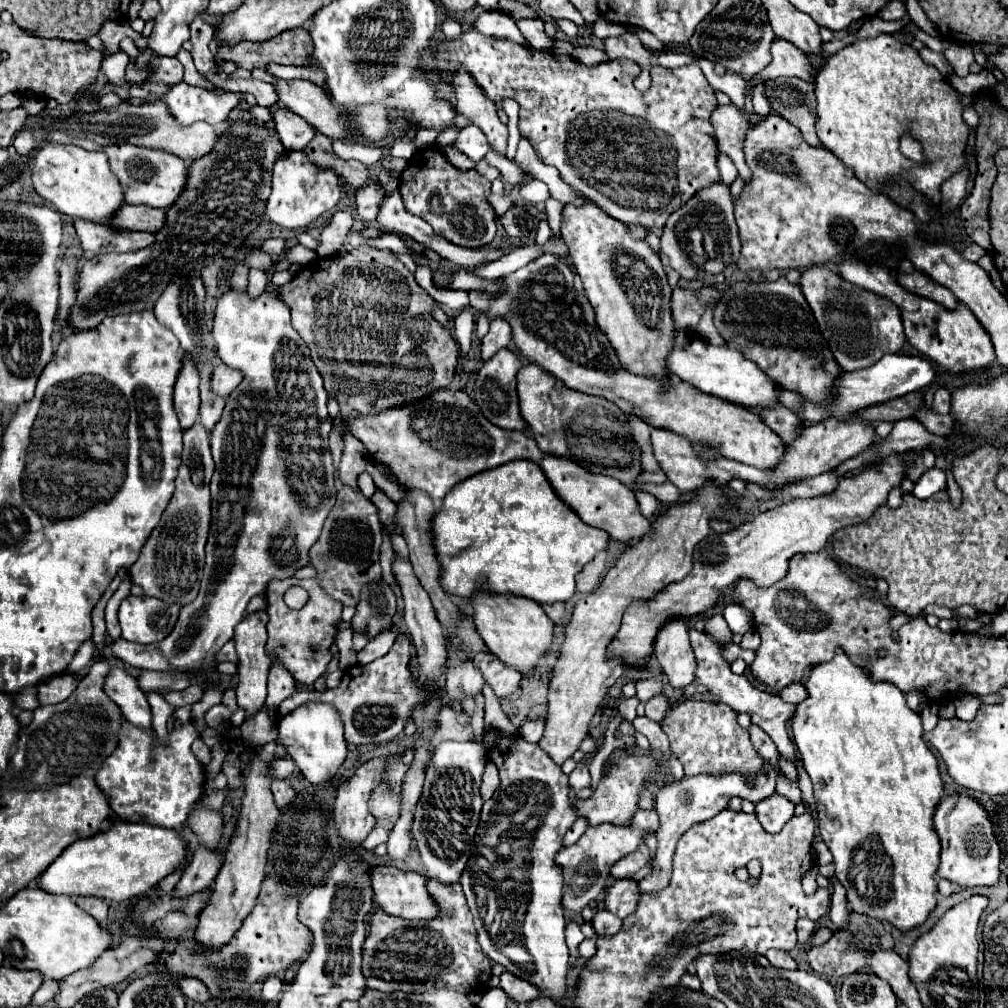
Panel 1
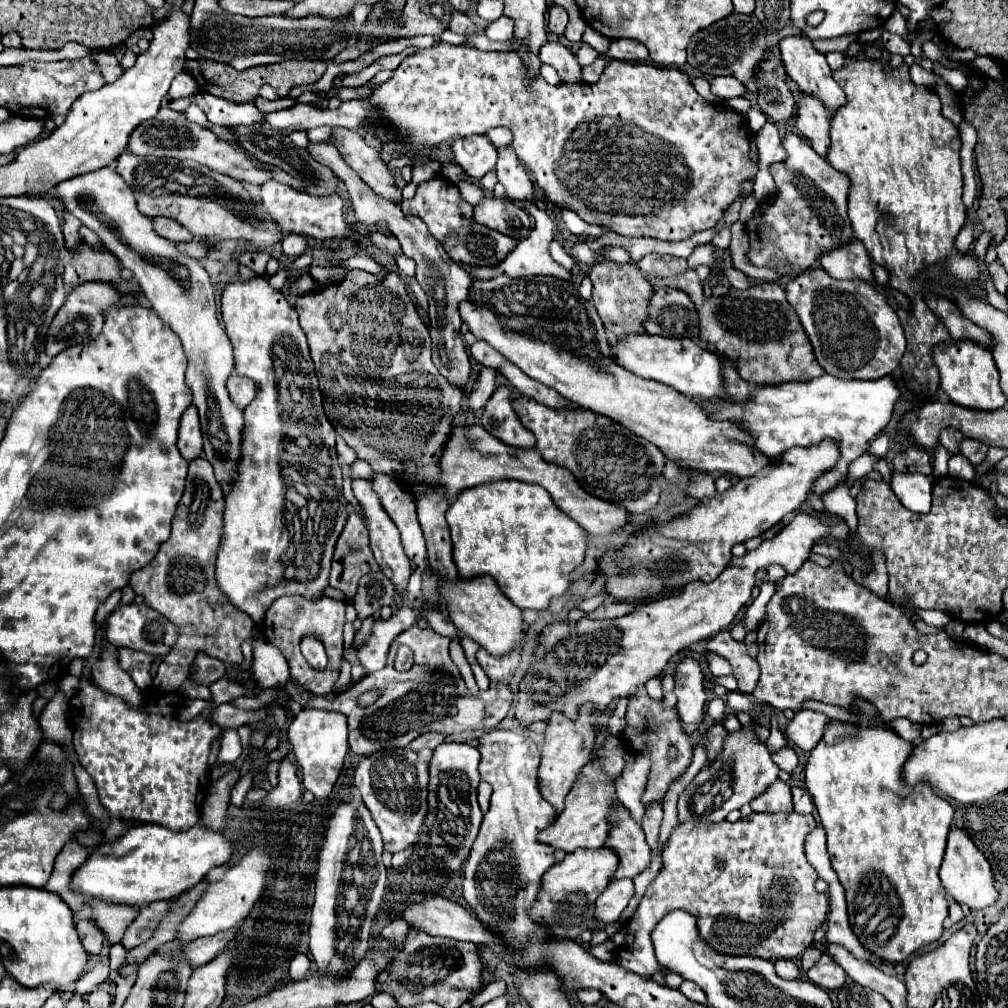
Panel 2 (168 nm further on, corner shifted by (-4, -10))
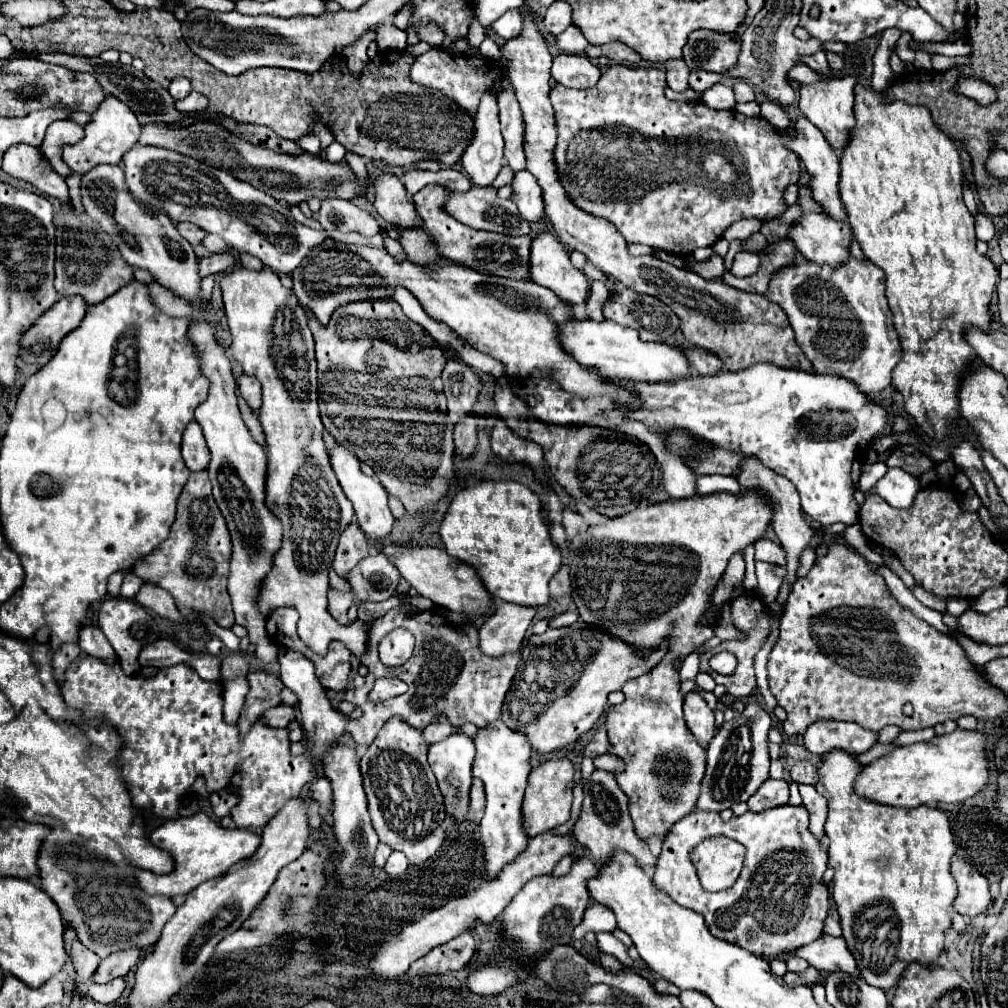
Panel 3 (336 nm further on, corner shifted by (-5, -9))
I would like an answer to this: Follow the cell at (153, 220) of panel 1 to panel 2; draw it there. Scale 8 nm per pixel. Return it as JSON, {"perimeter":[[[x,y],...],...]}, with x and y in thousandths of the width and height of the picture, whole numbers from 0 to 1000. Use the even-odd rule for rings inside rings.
{"perimeter":[[[153,215],[153,225],[155,225],[155,231],[159,231],[161,235],[173,239],[173,241],[185,241],[190,237],[190,231],[187,227],[183,227],[177,219],[173,217],[167,217],[167,215]]]}

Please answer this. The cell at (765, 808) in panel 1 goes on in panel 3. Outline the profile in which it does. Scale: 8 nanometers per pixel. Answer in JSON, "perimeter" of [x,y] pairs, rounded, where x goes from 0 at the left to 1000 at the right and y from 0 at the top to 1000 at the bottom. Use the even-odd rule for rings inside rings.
{"perimeter":[[[763,772],[743,794],[743,804],[755,806],[761,802],[777,800],[783,796],[783,778],[779,774],[767,774]]]}

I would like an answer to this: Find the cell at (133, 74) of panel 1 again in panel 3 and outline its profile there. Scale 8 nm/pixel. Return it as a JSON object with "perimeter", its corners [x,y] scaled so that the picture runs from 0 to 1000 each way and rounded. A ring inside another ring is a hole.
{"perimeter":[[[104,95],[104,99],[96,105],[96,109],[90,113],[90,119],[82,125],[84,135],[76,143],[64,143],[61,145],[61,157],[68,163],[68,167],[74,173],[84,173],[88,167],[94,167],[96,163],[118,163],[122,153],[130,149],[138,135],[140,135],[140,123],[134,115],[134,111],[116,95]]]}

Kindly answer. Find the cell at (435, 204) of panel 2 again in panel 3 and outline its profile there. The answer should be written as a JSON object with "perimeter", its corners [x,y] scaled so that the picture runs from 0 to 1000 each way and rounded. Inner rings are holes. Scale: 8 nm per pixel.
{"perimeter":[[[424,183],[420,188],[416,188],[410,194],[414,212],[418,214],[424,232],[434,240],[436,250],[443,256],[449,258],[451,262],[465,264],[473,270],[481,270],[485,274],[501,274],[501,276],[513,276],[513,278],[523,278],[525,276],[525,246],[527,246],[527,234],[497,234],[491,230],[477,230],[469,228],[461,222],[453,222],[453,218],[441,210],[441,200],[445,196],[443,187],[436,183]]]}

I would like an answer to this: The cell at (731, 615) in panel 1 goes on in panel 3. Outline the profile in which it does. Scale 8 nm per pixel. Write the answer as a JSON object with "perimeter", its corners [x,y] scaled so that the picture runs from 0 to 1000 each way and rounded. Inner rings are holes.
{"perimeter":[[[751,558],[751,575],[753,575],[753,593],[765,601],[771,587],[773,587],[773,581],[775,581],[775,573],[771,573],[767,567],[765,567],[765,562],[759,560],[759,558]]]}

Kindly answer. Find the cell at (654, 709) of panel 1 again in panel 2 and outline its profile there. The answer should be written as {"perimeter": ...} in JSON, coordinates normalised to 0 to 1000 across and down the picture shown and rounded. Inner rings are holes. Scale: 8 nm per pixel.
{"perimeter":[[[649,797],[649,799],[641,801],[639,814],[637,814],[637,822],[639,822],[639,826],[641,826],[641,834],[643,834],[643,838],[645,838],[647,842],[651,840],[655,814],[657,814],[657,801],[655,801],[655,797]]]}

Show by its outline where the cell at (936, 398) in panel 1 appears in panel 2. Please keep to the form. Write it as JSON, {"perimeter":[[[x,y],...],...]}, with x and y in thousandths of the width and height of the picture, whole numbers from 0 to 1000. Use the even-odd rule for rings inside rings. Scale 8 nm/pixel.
{"perimeter":[[[937,426],[935,432],[933,432],[933,439],[935,443],[944,451],[944,449],[952,449],[952,438],[956,436],[954,430],[950,430],[948,426]]]}

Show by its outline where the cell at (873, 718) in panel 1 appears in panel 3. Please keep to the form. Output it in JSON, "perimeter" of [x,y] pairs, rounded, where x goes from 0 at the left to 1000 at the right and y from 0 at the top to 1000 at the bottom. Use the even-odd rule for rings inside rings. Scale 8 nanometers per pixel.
{"perimeter":[[[824,744],[816,748],[809,782],[822,796],[818,827],[824,833],[822,857],[828,863],[826,893],[834,909],[836,931],[854,960],[856,972],[864,978],[882,982],[890,976],[900,956],[926,956],[938,940],[938,921],[943,919],[939,903],[949,889],[947,873],[941,867],[941,853],[947,847],[947,831],[939,808],[932,802],[922,802],[918,798],[910,802],[888,802],[852,790],[846,778],[856,762],[858,760],[848,748]]]}

